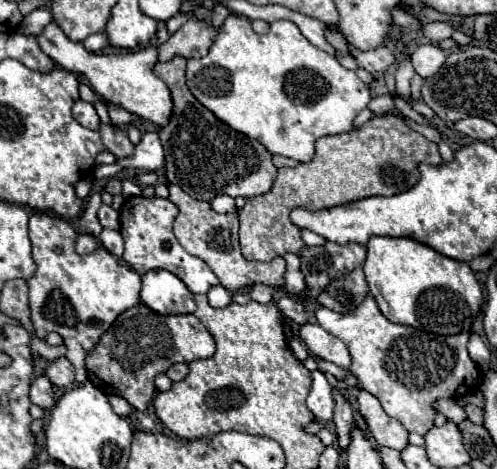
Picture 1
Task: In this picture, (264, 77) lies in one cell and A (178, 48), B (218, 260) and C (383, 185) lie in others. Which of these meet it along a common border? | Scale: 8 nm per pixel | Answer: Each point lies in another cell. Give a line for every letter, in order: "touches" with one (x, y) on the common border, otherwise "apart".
A: touches (212, 41)
B: apart
C: touches (322, 137)

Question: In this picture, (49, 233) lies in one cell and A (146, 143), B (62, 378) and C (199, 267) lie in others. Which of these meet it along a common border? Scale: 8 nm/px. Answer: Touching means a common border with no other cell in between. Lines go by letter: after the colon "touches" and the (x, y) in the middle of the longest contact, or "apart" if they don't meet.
A: apart
B: touches (73, 367)
C: touches (130, 267)

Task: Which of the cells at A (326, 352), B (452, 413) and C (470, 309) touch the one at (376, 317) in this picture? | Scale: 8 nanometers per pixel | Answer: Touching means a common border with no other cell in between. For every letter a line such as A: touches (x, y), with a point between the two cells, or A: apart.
A: touches (339, 339)
B: touches (440, 400)
C: touches (410, 325)

